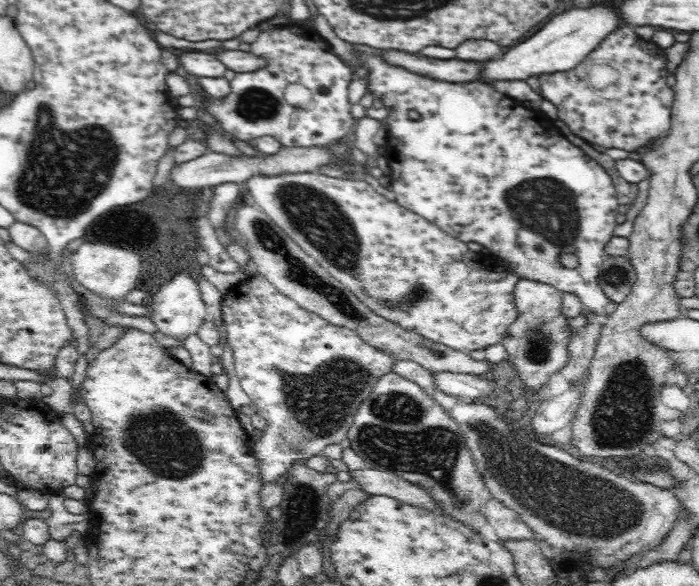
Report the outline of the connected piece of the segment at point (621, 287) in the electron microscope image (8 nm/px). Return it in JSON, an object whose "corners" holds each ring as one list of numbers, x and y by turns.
{"corners":[[627,257,606,258,598,276,599,286,611,302,621,303,630,294,637,274]]}

